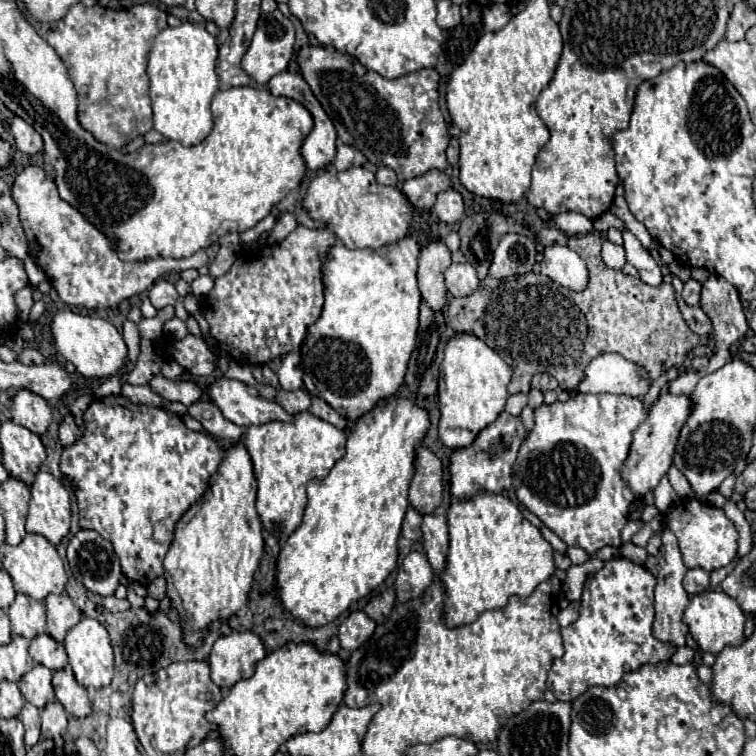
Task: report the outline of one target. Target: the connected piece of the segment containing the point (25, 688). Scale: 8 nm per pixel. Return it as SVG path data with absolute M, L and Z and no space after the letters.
M36 665L32 671L28 671L20 681L18 681L20 693L24 699L38 709L42 709L46 703L54 701L54 689L52 689L52 671L46 667Z

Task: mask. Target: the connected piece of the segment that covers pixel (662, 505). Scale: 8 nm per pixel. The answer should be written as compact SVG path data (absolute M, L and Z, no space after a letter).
M666 475L660 479L660 483L658 483L654 495L656 495L654 505L656 505L662 513L666 513L666 511L672 507L672 503L676 501L676 493L674 493L672 485L668 483L668 477L666 477Z

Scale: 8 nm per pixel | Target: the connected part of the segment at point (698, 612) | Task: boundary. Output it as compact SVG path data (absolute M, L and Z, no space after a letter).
M704 591L704 593L696 595L684 611L684 623L688 625L692 637L700 645L700 649L710 651L714 655L718 655L728 645L740 645L744 641L746 615L740 609L740 605L724 591Z

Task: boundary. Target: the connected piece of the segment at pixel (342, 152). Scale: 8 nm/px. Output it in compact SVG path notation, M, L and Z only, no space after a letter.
M342 141L336 143L334 167L336 167L338 171L346 171L346 169L350 169L350 167L354 167L354 165L364 165L364 163L366 163L366 159L364 159L364 155L362 155L356 147L346 145L346 143L342 143Z

